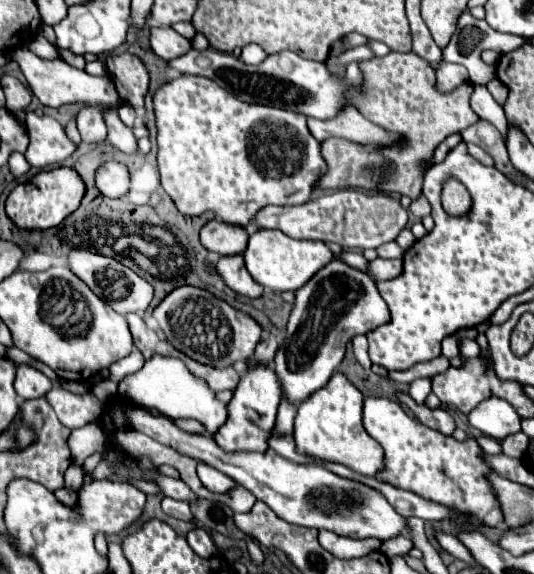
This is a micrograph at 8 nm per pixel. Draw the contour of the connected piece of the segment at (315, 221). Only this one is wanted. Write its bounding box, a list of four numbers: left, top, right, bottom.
[253,190,407,250]

